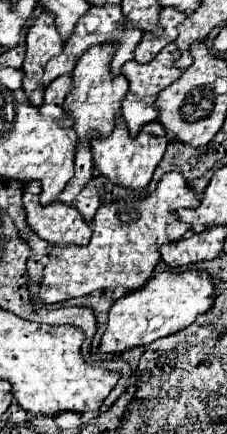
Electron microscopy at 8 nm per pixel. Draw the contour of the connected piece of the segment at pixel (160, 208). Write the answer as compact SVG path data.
M175 171L163 175L157 189L147 197L131 197L127 201L103 205L91 221L93 235L89 245L55 245L51 249L49 263L43 269L39 301L63 303L73 297L91 295L93 291L115 291L117 287L135 291L143 287L161 259L159 247L178 241L191 228L177 219L177 209L197 205L199 199L183 175Z

